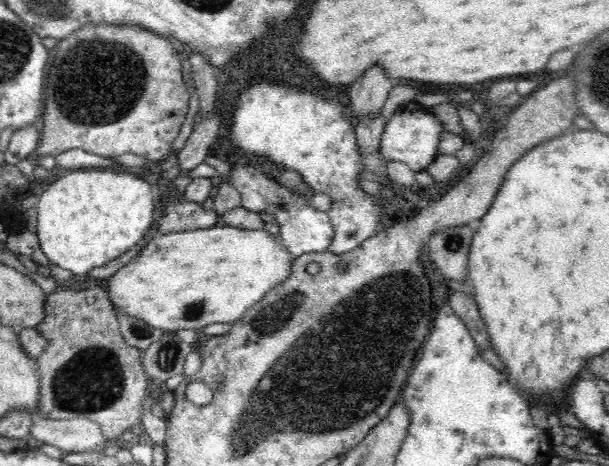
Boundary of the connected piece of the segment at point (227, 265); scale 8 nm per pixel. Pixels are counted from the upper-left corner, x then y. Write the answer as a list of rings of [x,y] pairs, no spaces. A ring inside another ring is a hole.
[[[223,225],[159,234],[136,259],[109,277],[107,293],[114,309],[157,330],[199,331],[211,323],[234,324],[244,311],[291,277],[295,259],[280,237],[264,229],[246,231]]]

